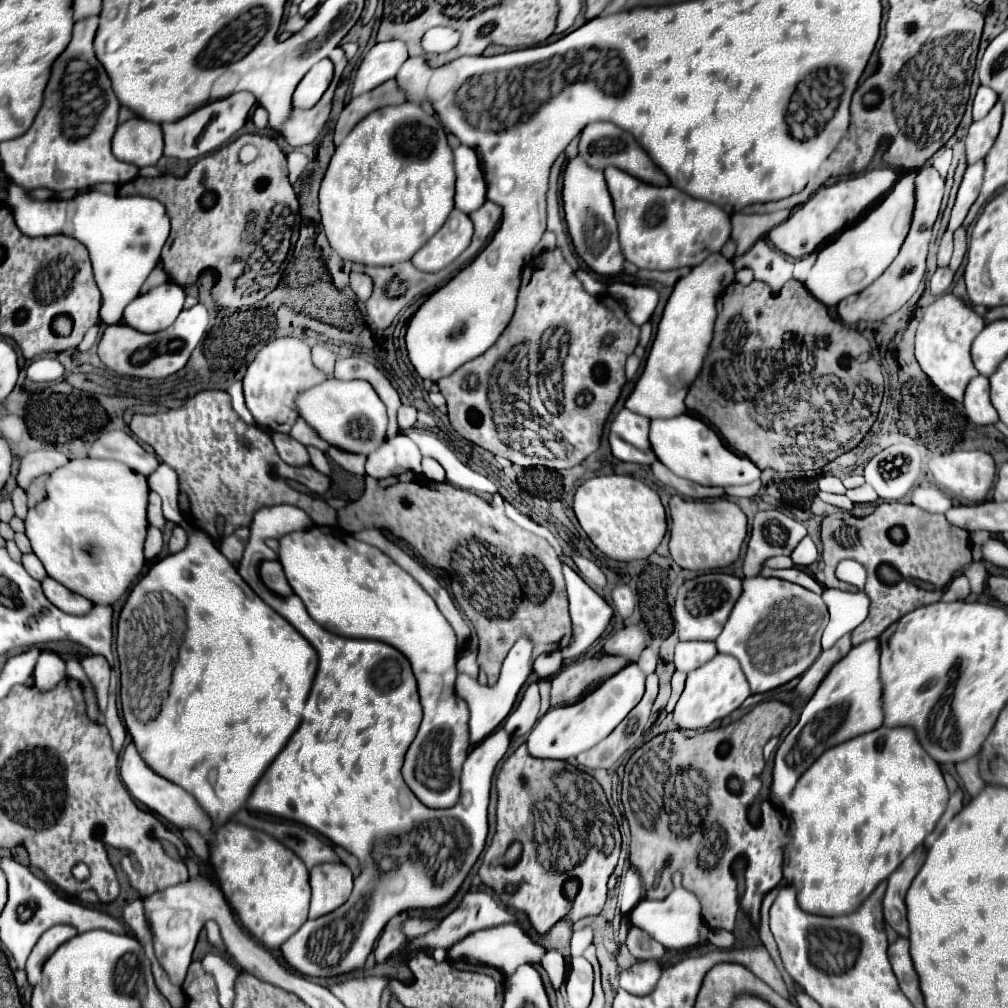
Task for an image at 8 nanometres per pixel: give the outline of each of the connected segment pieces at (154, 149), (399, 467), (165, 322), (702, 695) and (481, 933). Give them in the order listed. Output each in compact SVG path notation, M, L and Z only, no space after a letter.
M132 118L120 124L112 138L114 156L138 168L154 166L162 156L162 146L160 126L144 118Z
M398 434L386 444L382 444L378 450L374 450L368 456L365 464L366 474L376 479L388 478L388 476L400 476L404 472L420 474L422 454L418 446L404 434Z
M174 282L156 286L126 306L124 322L138 332L160 332L178 318L184 306L184 298L184 290Z
M716 654L710 662L704 666L692 670L686 680L686 688L676 704L676 710L672 712L674 720L678 722L678 728L706 728L714 720L726 718L730 712L734 712L748 696L752 694L748 680L744 678L744 672L740 670L738 660L734 660L728 654Z
M502 924L502 926L478 930L448 948L448 958L452 958L452 960L466 960L470 964L492 966L506 976L510 976L510 972L518 970L518 966L522 966L522 964L540 964L544 954L546 954L546 948L542 944L534 942L526 934L526 930L518 924Z

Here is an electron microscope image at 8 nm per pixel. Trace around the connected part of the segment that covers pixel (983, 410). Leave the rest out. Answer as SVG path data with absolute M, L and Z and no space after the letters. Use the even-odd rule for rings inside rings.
M976 376L970 380L964 396L966 414L974 424L994 424L998 420L998 412L990 402L990 380L986 376Z

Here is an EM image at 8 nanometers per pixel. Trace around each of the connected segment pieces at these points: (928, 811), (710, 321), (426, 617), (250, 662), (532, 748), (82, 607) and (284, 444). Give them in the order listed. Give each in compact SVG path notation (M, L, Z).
M882 726L882 728L878 728L878 730L870 732L870 734L852 738L852 740L848 740L848 742L840 744L840 746L834 746L828 752L824 752L804 772L804 776L798 780L788 804L784 806L786 816L792 820L790 822L792 838L788 842L788 860L784 864L784 878L788 882L788 876L790 876L790 884L796 888L796 896L798 896L800 908L810 912L810 914L820 914L820 916L842 916L842 914L854 912L874 892L874 888L882 880L886 880L904 862L904 858L910 856L924 842L924 838L934 830L934 826L938 824L940 816L944 814L946 804L948 804L948 788L946 788L946 782L944 782L942 770L930 758L930 754L926 750L922 750L922 746L920 746L920 742L916 738L916 732L912 728L886 728L886 726Z
M728 248L722 250L722 254L712 254L706 262L702 262L702 266L696 266L688 276L676 282L658 324L656 340L650 348L644 372L626 400L628 410L646 418L674 418L686 412L684 398L688 394L688 386L698 378L714 336L716 298L724 286L734 280L734 266L730 262L732 256L734 250Z
M312 526L308 530L286 534L280 540L280 564L284 566L286 578L298 594L308 610L308 614L326 630L346 636L346 638L372 638L378 642L386 642L398 648L412 664L412 672L418 680L418 694L420 704L424 708L424 718L418 730L418 736L410 744L402 768L402 776L408 788L416 794L416 798L430 808L452 808L458 802L460 794L460 774L462 764L468 756L468 704L456 696L454 682L456 682L456 662L458 662L458 644L454 630L444 620L442 612L438 610L434 598L408 574L404 572L390 556L382 550L358 542L352 534L344 532L342 528L332 526Z
M190 532L188 546L182 552L158 560L132 588L127 600L144 598L156 590L170 592L182 602L186 632L180 644L178 662L174 664L170 696L166 698L166 704L162 704L160 716L142 724L130 708L124 708L126 728L146 764L160 776L194 794L200 806L210 812L214 826L220 826L246 806L252 788L298 728L316 676L318 654L290 622L260 600L242 576L238 576L234 564L222 556L204 532Z
M628 664L618 674L602 682L584 700L570 706L550 708L528 734L528 740L526 740L528 752L536 758L568 760L578 756L584 750L590 750L600 740L604 740L626 718L626 714L642 700L644 688L646 688L644 680L646 680L646 674L636 664Z
M46 578L42 580L42 590L44 594L56 604L56 608L64 610L66 614L74 614L74 616L84 616L86 612L90 612L90 608L94 606L90 600L86 600L80 594L74 594L72 590L64 588L60 582L56 582L54 578Z
M272 434L272 440L278 448L280 458L290 464L290 466L308 466L310 464L310 456L304 444L300 444L298 440L294 440L288 434Z

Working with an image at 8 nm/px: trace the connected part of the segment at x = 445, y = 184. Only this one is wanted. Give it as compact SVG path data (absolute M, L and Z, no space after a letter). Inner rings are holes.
M404 102L404 104L398 104L398 106L386 106L386 108L380 108L380 110L374 110L336 148L336 152L334 152L334 156L330 160L328 172L326 172L324 180L322 180L320 214L322 214L322 226L326 230L330 246L344 260L370 264L370 266L390 266L390 264L396 264L396 262L410 260L438 232L438 228L442 228L448 214L452 212L452 208L454 208L454 180L456 180L456 176L454 176L452 148L446 142L446 130L444 130L444 126L442 126L442 122L438 120L436 114L426 114L418 104L412 104L412 102Z

